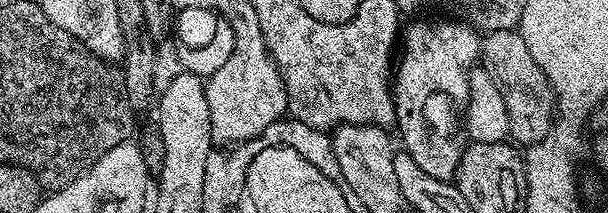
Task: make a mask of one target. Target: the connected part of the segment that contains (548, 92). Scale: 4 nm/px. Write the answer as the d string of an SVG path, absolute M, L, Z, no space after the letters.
M498 29L487 32L480 44L480 54L484 70L490 73L494 85L498 85L498 93L502 93L506 101L506 117L510 117L509 136L517 144L523 145L542 141L552 130L557 114L556 92L546 73L538 69L538 61L530 57L530 49L526 49L526 41L522 41L519 30Z

